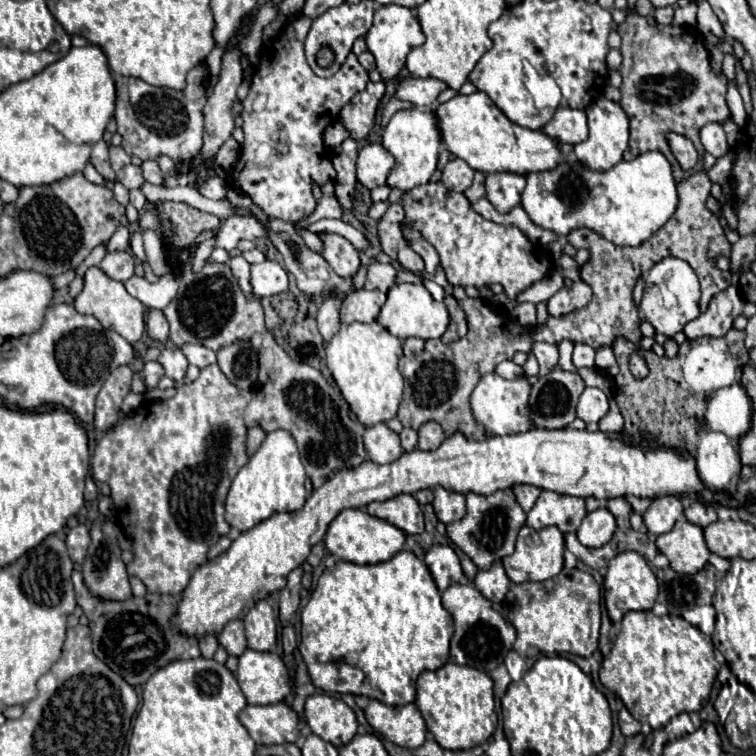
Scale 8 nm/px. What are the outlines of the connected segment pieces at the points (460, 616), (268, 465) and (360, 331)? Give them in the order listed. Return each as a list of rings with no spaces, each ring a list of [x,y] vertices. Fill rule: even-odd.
[[[452,584],[442,594],[442,606],[450,612],[454,620],[454,636],[450,640],[450,660],[462,666],[472,666],[482,672],[492,672],[496,666],[500,666],[510,652],[516,630],[510,622],[502,618],[500,612],[492,608],[492,602],[486,600],[474,586],[468,584]]]
[[[284,430],[270,432],[262,442],[262,446],[258,448],[258,452],[232,480],[226,498],[226,522],[238,532],[246,532],[256,524],[268,520],[276,512],[300,510],[306,502],[304,482],[306,482],[306,471],[300,462],[294,438]]]
[[[342,320],[340,322],[338,334],[326,346],[326,364],[328,364],[328,370],[332,372],[332,378],[338,384],[344,400],[350,404],[350,410],[356,414],[356,418],[364,426],[374,426],[378,422],[386,422],[386,420],[394,418],[398,412],[400,400],[402,400],[402,390],[404,390],[404,380],[398,372],[398,360],[402,356],[402,340],[392,336],[378,322],[372,322],[372,324],[362,324],[362,322],[344,324]]]

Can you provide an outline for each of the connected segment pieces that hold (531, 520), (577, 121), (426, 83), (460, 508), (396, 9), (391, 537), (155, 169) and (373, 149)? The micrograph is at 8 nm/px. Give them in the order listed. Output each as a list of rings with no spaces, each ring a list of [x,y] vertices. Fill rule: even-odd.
[[[544,490],[536,500],[534,508],[528,512],[526,524],[534,530],[542,530],[546,526],[558,526],[566,534],[566,532],[576,532],[584,516],[586,516],[584,498],[564,496],[558,492]]]
[[[558,108],[554,118],[544,126],[544,132],[558,140],[560,144],[580,144],[588,138],[586,114],[582,110]]]
[[[408,76],[408,78],[400,78],[394,96],[398,100],[412,102],[414,106],[432,106],[444,88],[448,86],[442,80]]]
[[[442,486],[434,488],[434,512],[440,522],[448,524],[454,520],[460,520],[466,514],[466,498],[460,492],[446,490]]]
[[[384,4],[374,12],[374,24],[366,34],[366,44],[368,50],[374,54],[376,58],[376,68],[380,70],[384,80],[396,78],[400,68],[404,66],[404,60],[408,56],[408,52],[416,46],[424,44],[424,32],[420,28],[420,22],[416,18],[414,8],[404,8],[400,4]]]
[[[342,510],[328,526],[328,532],[324,536],[324,544],[330,554],[338,556],[340,560],[348,560],[354,564],[378,564],[386,562],[392,556],[396,556],[404,544],[406,534],[400,532],[394,524],[388,524],[386,520],[380,520],[376,516],[370,516],[364,510]]]
[[[144,160],[140,168],[142,168],[142,174],[144,174],[146,182],[150,182],[150,184],[162,184],[164,174],[162,174],[162,170],[160,170],[160,166],[158,166],[156,160]]]
[[[366,144],[358,152],[356,178],[364,188],[376,188],[386,184],[386,176],[392,168],[392,156],[380,144]]]

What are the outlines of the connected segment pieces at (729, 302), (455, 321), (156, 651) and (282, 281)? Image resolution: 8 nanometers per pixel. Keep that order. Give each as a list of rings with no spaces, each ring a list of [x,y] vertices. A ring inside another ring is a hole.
[[[728,286],[724,292],[716,294],[710,300],[710,306],[706,312],[702,312],[696,320],[688,322],[684,328],[684,334],[688,340],[702,338],[702,336],[724,336],[730,328],[736,316],[742,314],[744,298],[740,296],[740,290],[736,286]]]
[[[446,296],[444,304],[450,312],[450,326],[448,326],[446,336],[450,336],[448,342],[452,342],[452,340],[466,334],[466,316],[464,316],[464,310],[462,310],[462,306],[458,304],[458,300],[454,296]]]
[[[78,570],[72,572],[72,582],[76,590],[76,602],[90,620],[90,632],[94,640],[94,654],[116,674],[120,674],[128,684],[144,684],[156,670],[164,668],[174,660],[198,658],[198,640],[176,634],[168,620],[176,610],[176,596],[170,594],[146,594],[142,598],[128,598],[124,602],[104,602],[92,596]],[[148,636],[148,638],[144,638]]]
[[[264,260],[262,264],[252,264],[250,284],[258,298],[274,296],[288,290],[288,274],[278,262]]]

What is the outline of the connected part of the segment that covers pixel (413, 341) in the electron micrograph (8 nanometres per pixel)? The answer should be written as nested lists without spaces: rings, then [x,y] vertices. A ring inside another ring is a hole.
[[[408,338],[408,340],[404,340],[404,354],[406,356],[418,354],[418,352],[422,352],[422,348],[424,348],[424,340],[420,340],[420,338]]]

